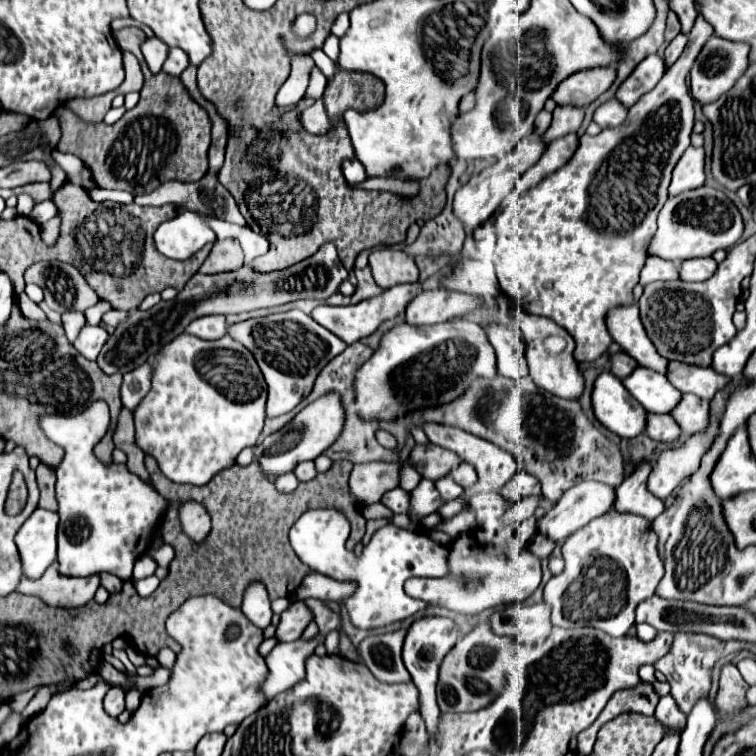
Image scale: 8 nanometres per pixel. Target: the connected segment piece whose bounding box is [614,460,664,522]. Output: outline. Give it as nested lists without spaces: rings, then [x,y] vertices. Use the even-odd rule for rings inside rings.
[[[646,460],[634,466],[634,472],[624,478],[624,482],[616,490],[614,510],[634,510],[634,514],[642,514],[650,522],[664,512],[664,502],[646,488],[650,470],[652,464]]]

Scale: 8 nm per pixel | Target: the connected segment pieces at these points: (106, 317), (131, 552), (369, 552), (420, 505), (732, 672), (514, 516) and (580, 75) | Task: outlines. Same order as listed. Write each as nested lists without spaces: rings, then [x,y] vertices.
[[[110,310],[103,315],[102,321],[104,324],[110,324],[110,326],[117,327],[127,319],[128,315],[128,311]]]
[[[96,400],[86,403],[81,410],[73,413],[42,414],[38,418],[40,430],[52,442],[62,447],[64,458],[56,468],[56,500],[58,500],[58,562],[62,574],[70,576],[92,576],[98,572],[110,572],[118,578],[133,576],[136,558],[150,550],[154,528],[158,530],[162,514],[168,510],[170,502],[162,498],[148,482],[132,474],[126,464],[102,464],[92,452],[92,446],[99,442],[99,435],[105,435],[110,425],[110,412],[106,402]]]
[[[332,508],[308,510],[290,528],[290,544],[294,552],[298,554],[298,558],[304,564],[308,564],[312,570],[336,580],[358,582],[356,594],[344,600],[352,624],[358,628],[380,628],[396,620],[404,620],[412,616],[414,612],[426,608],[424,602],[412,600],[410,596],[404,594],[404,582],[410,576],[440,578],[442,574],[446,574],[448,548],[442,544],[436,544],[426,534],[410,532],[410,530],[386,524],[374,532],[372,540],[364,546],[364,552],[356,556],[354,552],[348,552],[344,546],[350,530],[348,520],[338,510],[332,510]]]
[[[422,478],[420,484],[410,492],[410,516],[420,520],[442,506],[438,492],[434,490],[434,482]]]
[[[726,664],[720,674],[720,690],[718,690],[718,708],[722,716],[734,714],[748,704],[744,696],[746,688],[748,684],[740,676],[738,668],[734,664]]]
[[[526,496],[522,500],[518,500],[516,504],[512,504],[506,514],[504,514],[504,524],[512,522],[512,524],[520,524],[522,520],[534,516],[534,510],[540,506],[544,498],[542,496]]]
[[[598,66],[590,70],[580,70],[568,76],[558,84],[558,88],[552,92],[552,100],[558,106],[588,106],[592,100],[596,100],[602,92],[610,88],[610,84],[616,78],[614,66]]]

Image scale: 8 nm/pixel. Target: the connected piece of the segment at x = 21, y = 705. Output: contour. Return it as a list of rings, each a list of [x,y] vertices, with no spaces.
[[[38,687],[29,690],[28,692],[24,692],[21,694],[17,694],[10,701],[10,705],[13,710],[22,712],[24,708],[28,705],[28,702],[34,697],[34,694],[38,691]]]

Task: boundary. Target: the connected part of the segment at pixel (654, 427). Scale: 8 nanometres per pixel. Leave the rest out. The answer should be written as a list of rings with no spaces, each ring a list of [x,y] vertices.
[[[646,414],[646,434],[656,442],[678,442],[680,430],[670,414]]]

